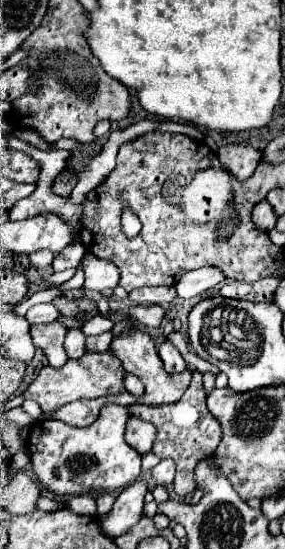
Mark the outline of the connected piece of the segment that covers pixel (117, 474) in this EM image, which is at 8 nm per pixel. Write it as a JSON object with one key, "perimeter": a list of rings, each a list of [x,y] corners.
{"perimeter":[[[107,405],[99,419],[89,427],[71,427],[63,421],[45,419],[31,425],[25,449],[39,481],[57,495],[81,495],[97,491],[125,489],[141,475],[141,455],[125,443],[125,423],[129,419],[127,407]]]}

